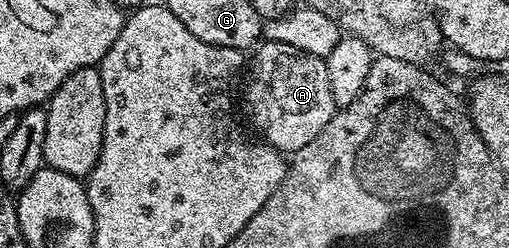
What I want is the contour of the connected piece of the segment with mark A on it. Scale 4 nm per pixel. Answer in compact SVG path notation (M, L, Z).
M268 41L262 42L252 55L247 67L249 80L245 83L245 111L254 129L261 134L258 136L264 142L270 143L277 151L292 153L303 149L307 141L319 137L323 125L327 125L327 121L331 121L331 117L339 110L335 105L335 97L331 97L331 80L327 77L325 61L311 53L303 53L303 49L295 49L295 45Z

